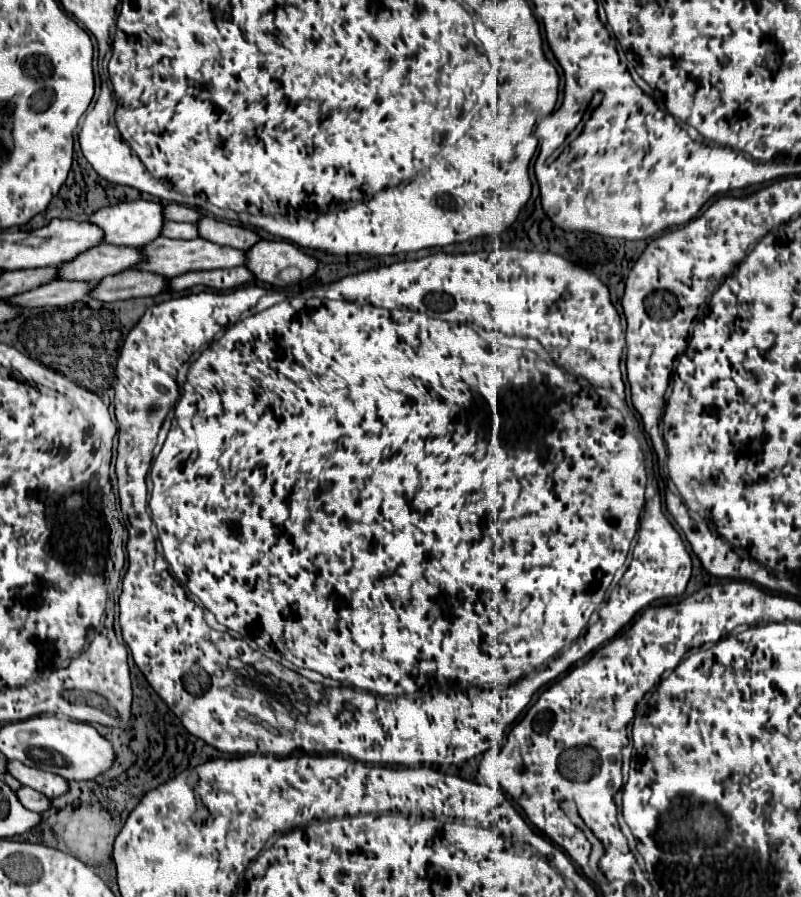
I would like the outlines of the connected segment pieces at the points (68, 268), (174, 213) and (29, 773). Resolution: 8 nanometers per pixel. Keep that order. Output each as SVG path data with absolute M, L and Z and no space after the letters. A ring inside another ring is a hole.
M100 244L92 246L92 250L84 250L84 254L78 254L76 258L72 258L72 262L62 262L58 266L56 280L98 282L104 276L128 270L128 266L134 266L140 260L142 256L136 248Z
M164 202L164 212L166 212L166 218L174 220L174 222L192 222L194 224L196 220L200 220L200 214L194 208L174 204L174 202Z
M10 760L6 764L6 768L20 784L34 788L36 792L46 794L48 798L56 798L56 796L68 792L68 782L64 778L60 778L58 774L50 774L50 772L44 772L38 768L24 766L22 762L16 762L16 760Z

